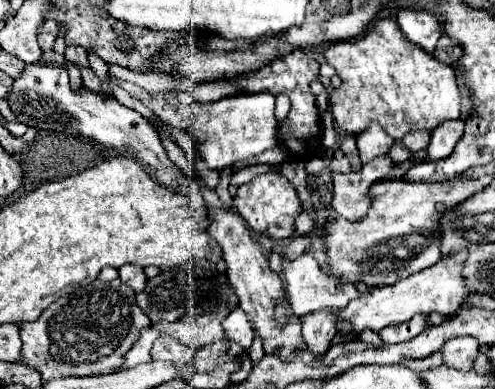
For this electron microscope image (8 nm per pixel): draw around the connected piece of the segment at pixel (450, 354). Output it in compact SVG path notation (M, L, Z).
M471 335L455 337L449 343L445 343L441 353L445 359L443 363L453 363L453 367L461 367L461 371L467 371L469 367L473 367L473 361L479 353L479 343Z

